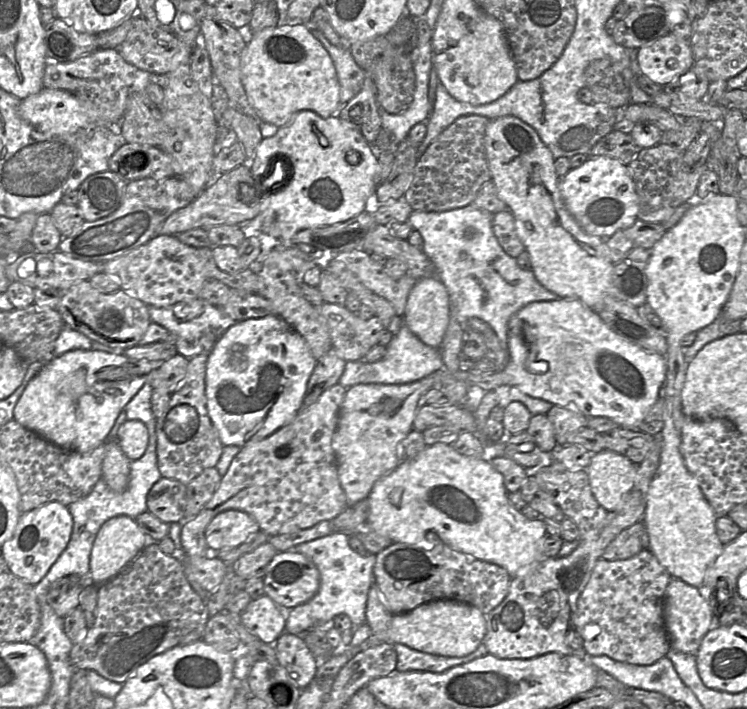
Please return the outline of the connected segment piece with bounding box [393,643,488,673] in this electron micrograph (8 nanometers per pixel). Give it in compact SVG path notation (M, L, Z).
M400 643L393 644L393 647L397 653L396 671L399 672L428 671L442 673L452 667L468 663L488 654L484 643L481 643L474 652L463 657L445 657L428 654Z

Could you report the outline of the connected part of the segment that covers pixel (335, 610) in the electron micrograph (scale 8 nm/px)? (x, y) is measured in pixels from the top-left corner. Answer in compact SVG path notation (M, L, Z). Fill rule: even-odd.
M333 532L296 546L292 551L308 557L320 573L320 587L309 601L288 610L286 615L285 632L302 635L310 629L331 624L338 614L347 615L357 628L366 623L366 605L368 593L373 582L375 555L360 555L349 546L349 535L344 532Z

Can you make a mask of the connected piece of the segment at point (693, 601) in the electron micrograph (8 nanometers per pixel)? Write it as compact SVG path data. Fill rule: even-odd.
M672 577L665 593L664 622L670 647L696 655L702 639L714 624L716 624L716 618L708 599L703 596L697 587Z

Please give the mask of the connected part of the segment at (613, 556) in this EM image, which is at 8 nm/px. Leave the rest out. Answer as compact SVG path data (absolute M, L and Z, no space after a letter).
M643 521L622 530L606 547L602 558L609 561L626 560L645 549L642 535L645 531Z

